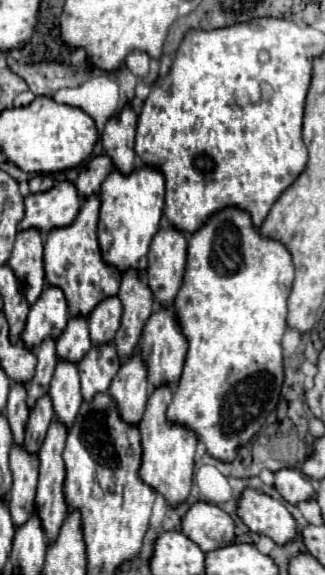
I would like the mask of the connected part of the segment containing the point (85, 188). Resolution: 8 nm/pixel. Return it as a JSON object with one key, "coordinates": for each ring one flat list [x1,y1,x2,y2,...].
{"coordinates":[[99,154,95,158,91,158,85,166,85,170,79,170,79,178,75,182,79,196,87,198,99,192,103,180,109,176,109,172,113,170,113,162,107,154]]}

